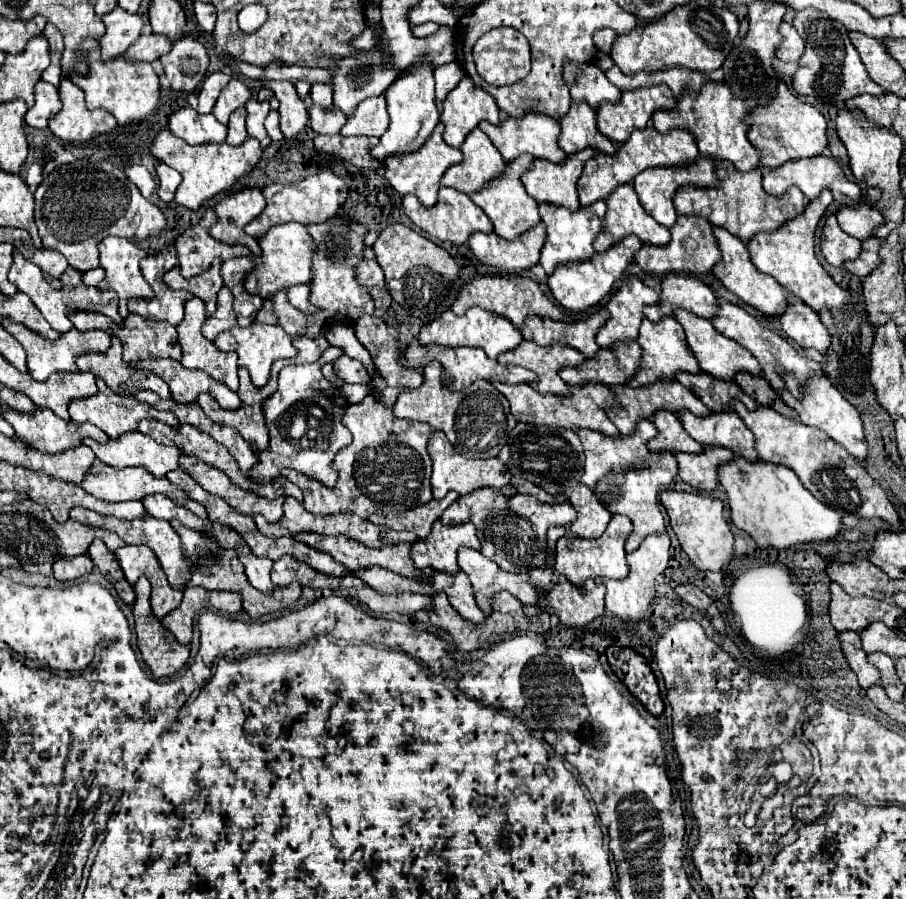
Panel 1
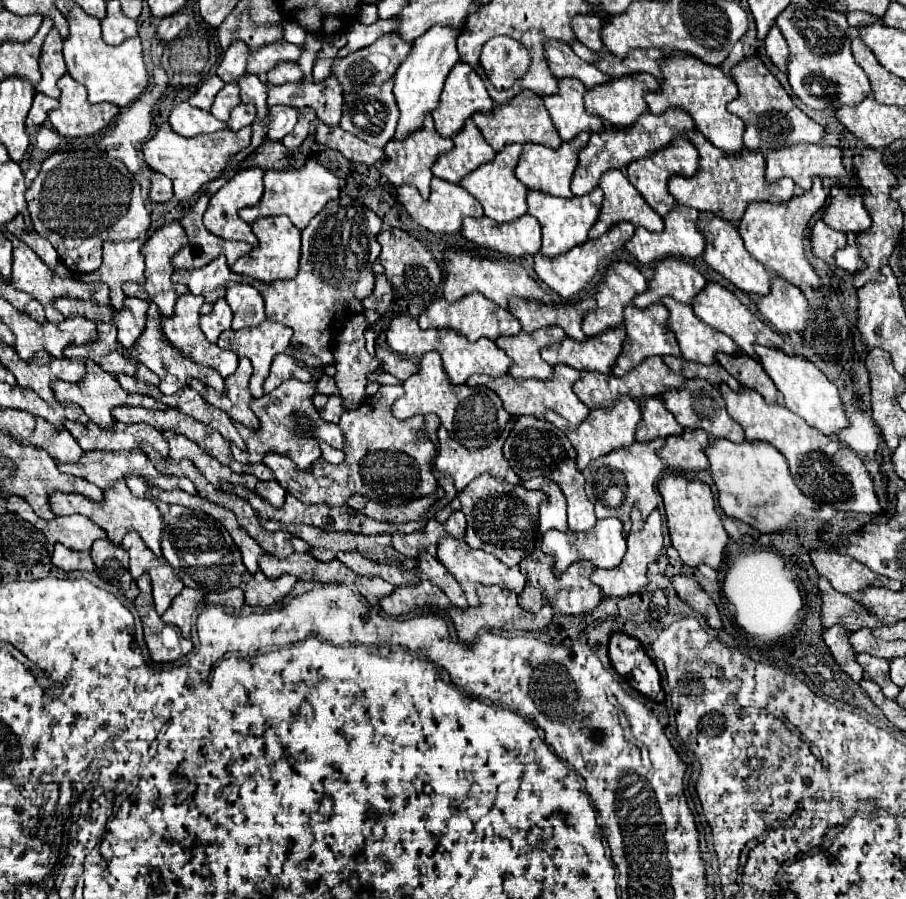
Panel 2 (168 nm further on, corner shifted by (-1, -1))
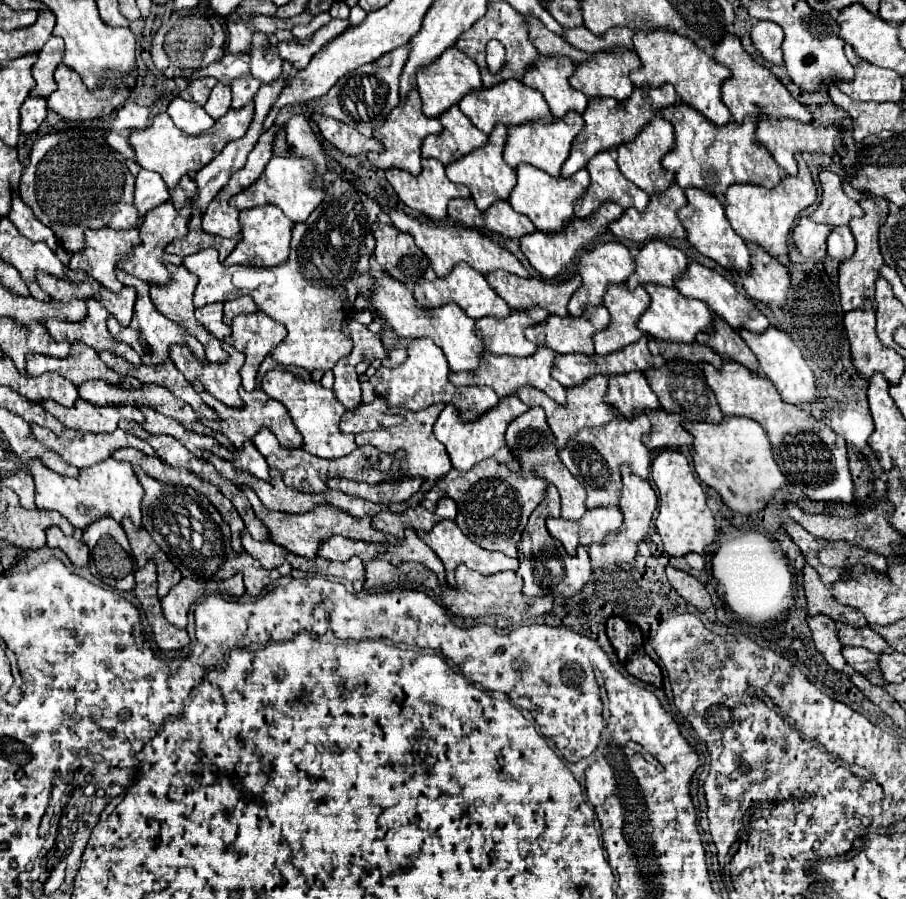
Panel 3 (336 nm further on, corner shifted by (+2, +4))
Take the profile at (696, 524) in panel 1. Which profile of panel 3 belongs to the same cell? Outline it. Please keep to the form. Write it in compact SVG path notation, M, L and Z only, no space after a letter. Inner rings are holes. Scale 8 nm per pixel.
M679 450L659 452L651 462L651 476L661 496L661 510L655 520L655 526L657 534L663 540L665 552L669 556L685 556L687 552L705 554L705 548L715 542L717 528L715 528L715 518L707 508L705 492L697 482L685 454L681 454Z

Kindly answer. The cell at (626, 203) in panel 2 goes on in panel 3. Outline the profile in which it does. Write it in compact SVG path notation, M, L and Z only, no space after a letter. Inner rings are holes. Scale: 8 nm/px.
M609 150L595 154L587 162L587 170L591 174L591 186L587 192L575 200L575 216L587 218L599 204L615 202L621 208L635 206L637 210L645 210L649 204L649 194L629 182L617 168L617 162Z

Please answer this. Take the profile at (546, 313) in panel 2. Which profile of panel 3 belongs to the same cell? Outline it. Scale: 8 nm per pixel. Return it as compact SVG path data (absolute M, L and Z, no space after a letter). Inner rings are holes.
M497 270L485 274L485 280L511 308L519 310L529 306L541 306L549 314L557 316L567 316L567 302L571 294L581 286L581 276L571 276L565 280L539 280L521 278Z

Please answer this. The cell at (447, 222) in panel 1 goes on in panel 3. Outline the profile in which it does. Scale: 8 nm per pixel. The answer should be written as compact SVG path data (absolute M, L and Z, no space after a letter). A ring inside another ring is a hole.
M423 158L421 164L423 164L423 170L421 170L419 176L411 176L409 172L405 172L401 168L389 168L389 170L385 170L387 180L395 188L395 192L399 194L399 198L409 208L423 212L431 220L443 220L447 216L447 202L451 198L469 198L469 190L465 186L461 186L461 184L451 182L445 176L445 166L439 160L435 160L435 158Z

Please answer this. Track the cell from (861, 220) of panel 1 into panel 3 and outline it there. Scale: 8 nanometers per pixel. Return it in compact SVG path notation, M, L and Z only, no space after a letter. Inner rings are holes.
M821 170L819 182L821 182L823 194L817 210L809 216L813 222L839 226L839 224L847 224L855 216L863 216L861 206L843 192L843 184L837 174L829 170Z

